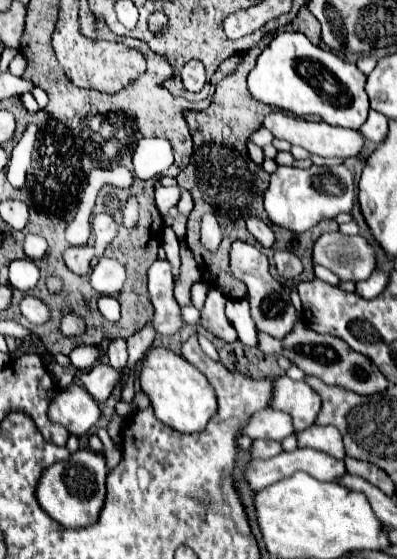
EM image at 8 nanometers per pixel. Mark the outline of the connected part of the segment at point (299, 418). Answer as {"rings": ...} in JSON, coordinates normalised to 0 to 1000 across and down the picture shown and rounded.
{"rings":[[[723,673],[688,680],[688,712],[678,716],[678,730],[723,737],[738,748],[738,766],[748,773],[788,762],[804,726],[804,708],[768,683],[743,683]]]}

